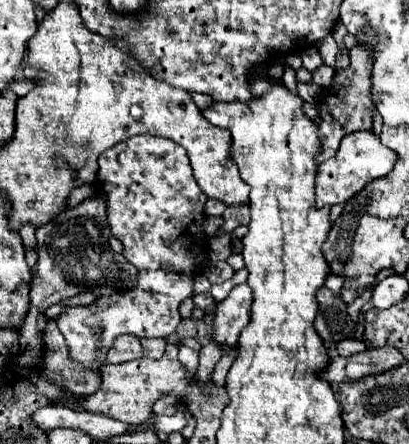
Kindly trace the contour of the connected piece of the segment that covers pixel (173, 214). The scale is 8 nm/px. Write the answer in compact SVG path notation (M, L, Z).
M133 136L115 144L99 156L99 172L95 186L107 200L109 208L109 226L113 236L123 244L123 256L137 266L137 286L127 292L127 296L109 296L97 298L91 306L65 308L57 316L57 326L69 344L71 358L79 360L83 366L99 370L105 364L105 354L111 348L113 340L123 334L131 334L140 338L165 338L169 336L177 324L181 322L179 304L193 296L193 276L197 274L197 264L189 258L189 250L203 252L207 248L203 236L203 206L207 198L197 186L187 152L183 146L173 140L161 136Z

